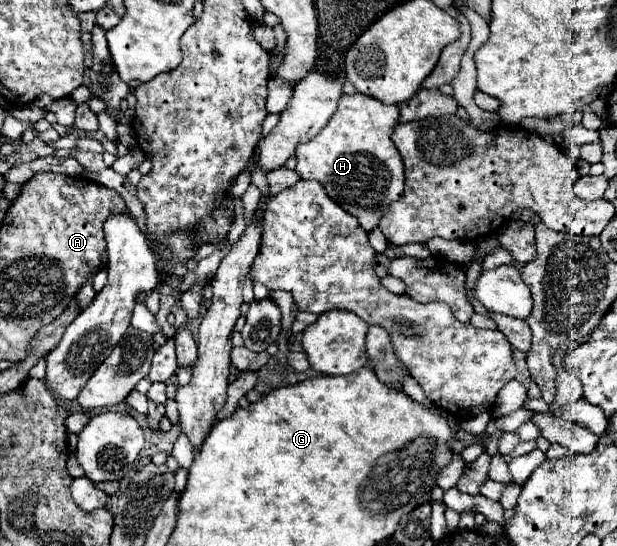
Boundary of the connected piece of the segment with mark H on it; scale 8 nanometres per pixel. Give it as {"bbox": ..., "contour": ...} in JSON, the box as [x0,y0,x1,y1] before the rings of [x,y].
{"bbox":[296,95,404,231],"contour":[[[342,95],[326,127],[296,149],[296,171],[300,177],[320,181],[326,193],[340,203],[342,209],[358,217],[366,231],[378,227],[388,205],[398,201],[404,193],[404,165],[390,137],[398,125],[398,113],[400,109],[396,105],[386,105],[368,95]]]}

